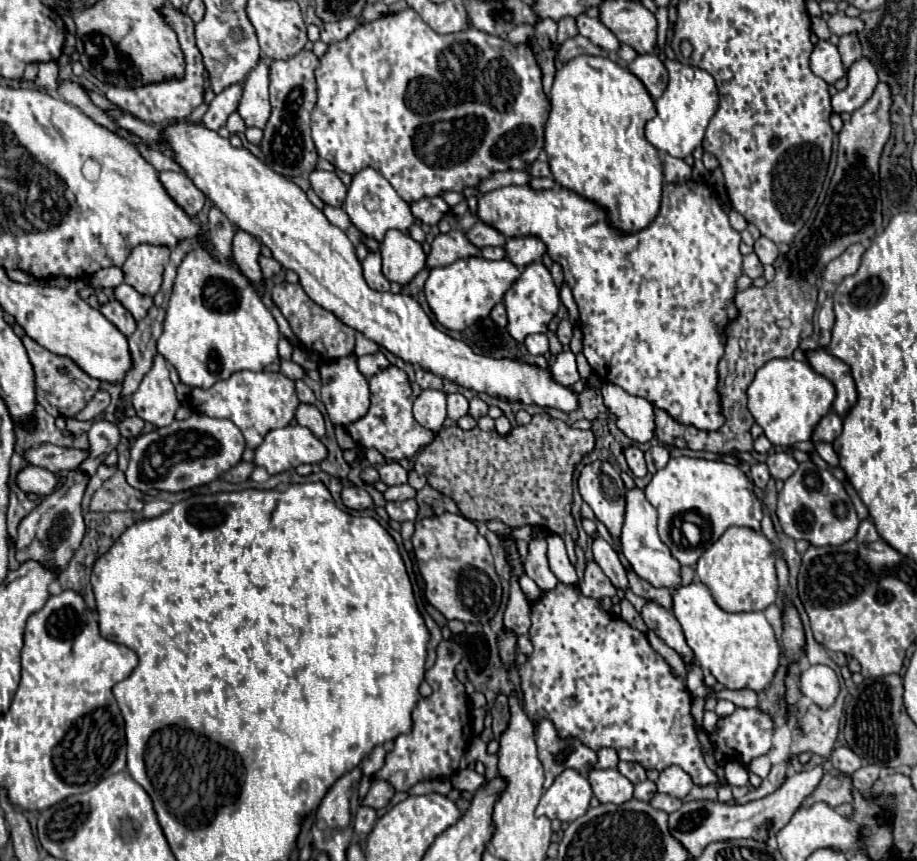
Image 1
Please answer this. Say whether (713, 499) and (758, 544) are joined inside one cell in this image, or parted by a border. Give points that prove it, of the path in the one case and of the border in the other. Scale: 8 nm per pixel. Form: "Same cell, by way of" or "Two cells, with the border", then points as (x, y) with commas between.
Two cells, with the border (695, 568), (703, 552), (715, 544), (727, 531), (727, 528), (740, 526), (752, 528), (755, 532), (762, 533)

